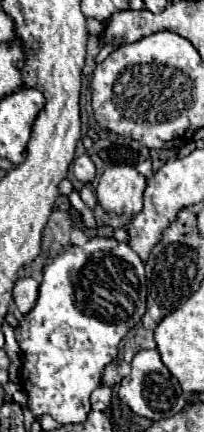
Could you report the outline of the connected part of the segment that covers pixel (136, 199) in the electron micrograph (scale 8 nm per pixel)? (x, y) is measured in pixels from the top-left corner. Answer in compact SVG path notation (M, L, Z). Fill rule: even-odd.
M131 165L109 167L95 189L99 205L111 215L137 215L143 209L145 177Z

